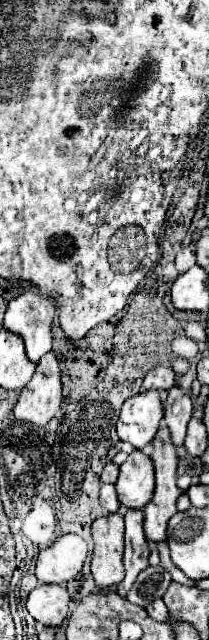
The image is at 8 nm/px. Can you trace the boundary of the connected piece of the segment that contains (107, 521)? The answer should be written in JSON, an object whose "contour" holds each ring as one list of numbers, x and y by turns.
{"contour":[[109,514,101,516,91,526,93,532,93,558,91,558,91,574,99,590,107,590,113,584,123,580,123,516]]}

